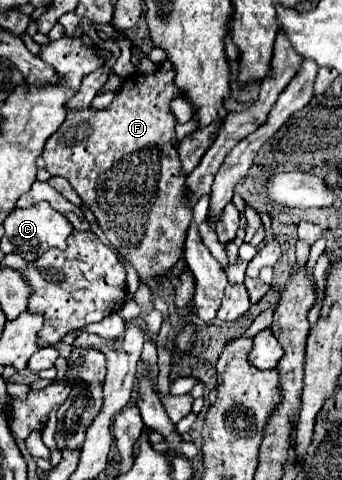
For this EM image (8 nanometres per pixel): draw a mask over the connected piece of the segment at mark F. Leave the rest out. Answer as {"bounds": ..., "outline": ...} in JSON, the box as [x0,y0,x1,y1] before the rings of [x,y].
{"bounds":[42,68,192,286],"outline":[[[174,68],[156,74],[132,74],[122,82],[106,110],[70,110],[64,124],[48,138],[42,152],[46,170],[52,176],[64,176],[72,184],[84,206],[94,212],[110,244],[134,266],[140,280],[148,286],[164,280],[164,272],[184,254],[184,240],[192,222],[192,208],[186,202],[186,176],[180,168],[178,140],[174,134],[176,118],[170,112],[170,102],[182,96],[180,88],[174,84],[174,76]]]}

